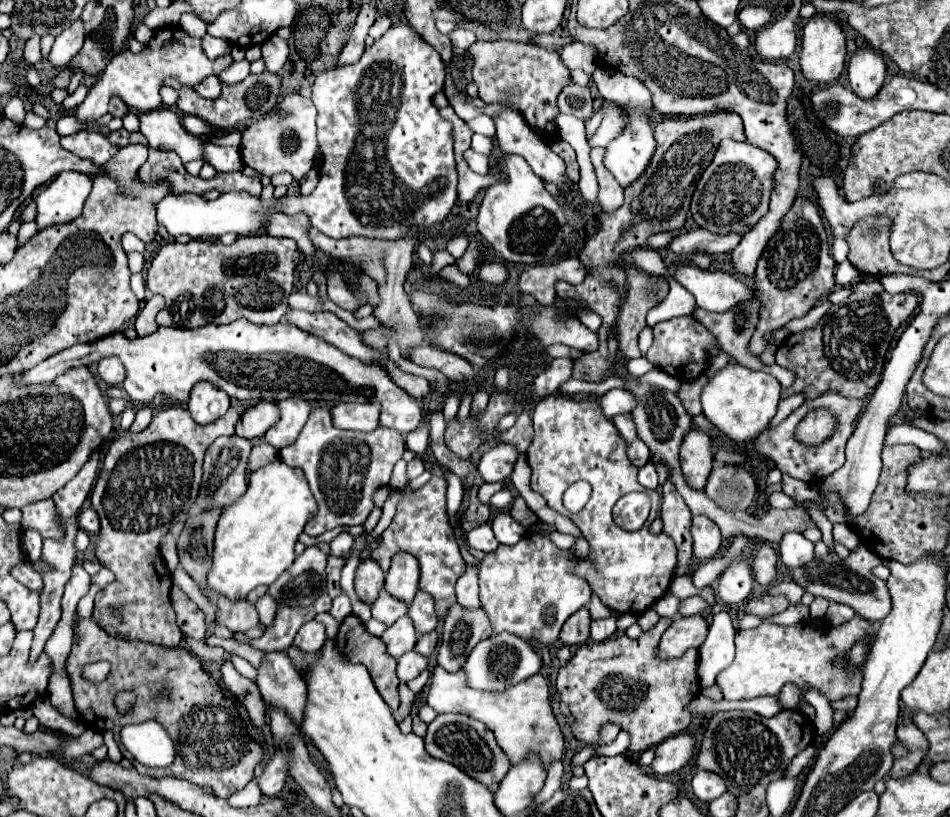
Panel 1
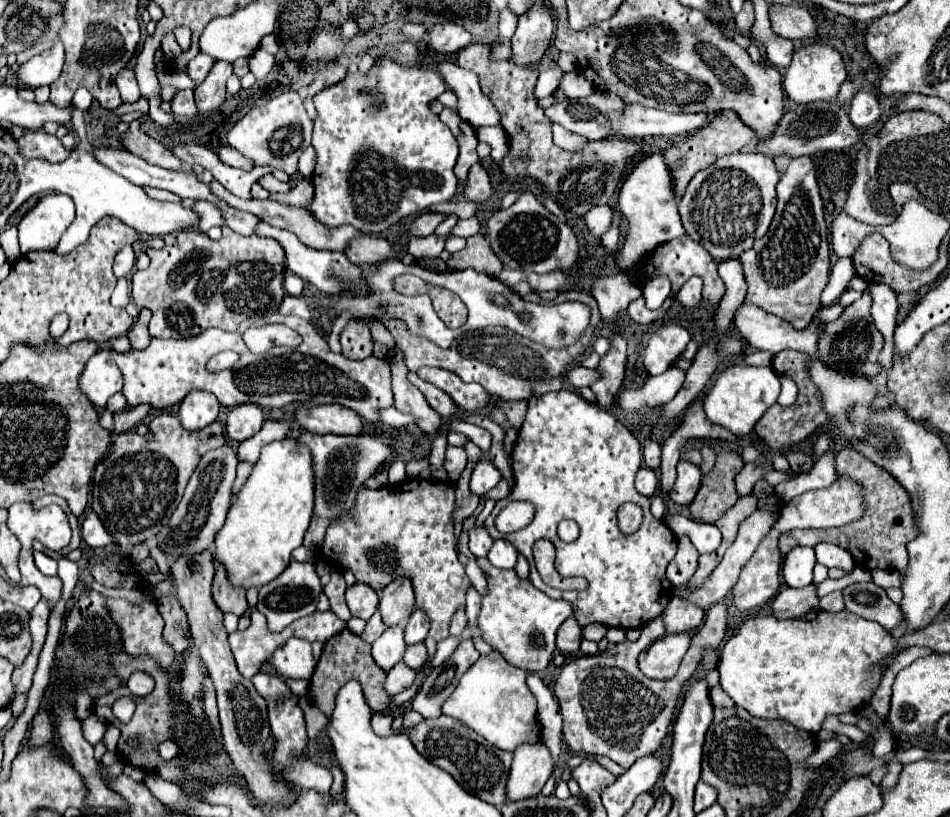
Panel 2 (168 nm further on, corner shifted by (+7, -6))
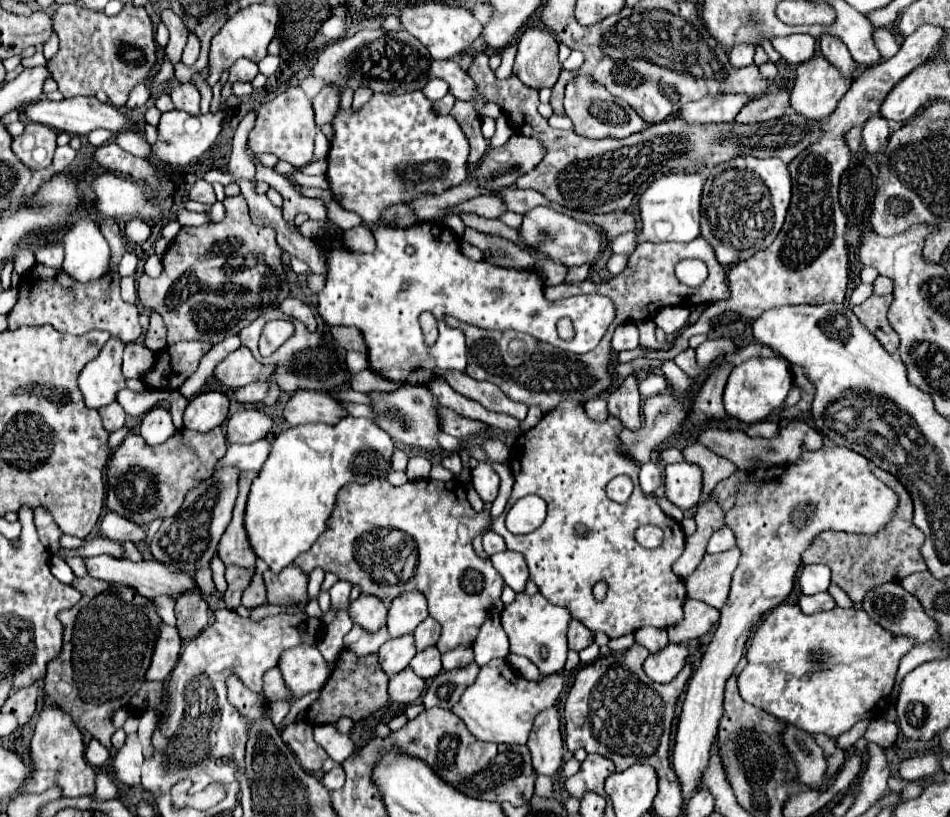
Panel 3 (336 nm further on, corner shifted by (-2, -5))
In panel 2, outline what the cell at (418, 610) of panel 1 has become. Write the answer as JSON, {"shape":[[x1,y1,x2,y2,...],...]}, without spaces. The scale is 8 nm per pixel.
{"shape":[[415,610,405,626,405,642,407,644,419,644,425,640,429,632,429,618,425,612,421,610]]}

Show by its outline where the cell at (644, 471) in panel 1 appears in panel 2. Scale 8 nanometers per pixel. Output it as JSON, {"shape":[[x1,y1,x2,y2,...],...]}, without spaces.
{"shape":[[643,466,643,468,637,472,635,488,637,488,639,494,651,498,651,496,657,492,657,476,655,476,655,472,653,472,651,468,645,468,645,466]]}

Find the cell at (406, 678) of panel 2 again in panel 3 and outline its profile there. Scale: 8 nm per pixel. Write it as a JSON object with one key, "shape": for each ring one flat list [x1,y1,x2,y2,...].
{"shape":[[408,667,406,671,402,671,390,679,388,695,394,703,406,705,406,703,414,703,422,695,424,687,426,687,426,683]]}

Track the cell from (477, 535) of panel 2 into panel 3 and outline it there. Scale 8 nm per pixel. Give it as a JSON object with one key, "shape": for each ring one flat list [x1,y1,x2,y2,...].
{"shape":[[488,531,488,533,484,535,482,543,484,543,484,551,486,551,488,555,494,555,494,553,498,553,498,551,504,551,504,549,506,549,506,545,504,545,502,537,500,537,500,535,496,535,494,531]]}

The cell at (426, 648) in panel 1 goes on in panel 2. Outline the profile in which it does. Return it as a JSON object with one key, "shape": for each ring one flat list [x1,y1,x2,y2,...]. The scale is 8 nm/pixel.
{"shape":[[415,644,415,646,407,646,405,650,405,658,403,662,413,668,413,670,421,670,427,664,427,650,423,644]]}

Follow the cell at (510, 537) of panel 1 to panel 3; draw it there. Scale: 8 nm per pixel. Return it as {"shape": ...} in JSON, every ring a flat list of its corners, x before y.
{"shape":[[502,551,490,557,494,569,504,577,506,585,510,585,514,591,524,591,526,579,528,579,528,565,524,557,518,551]]}

